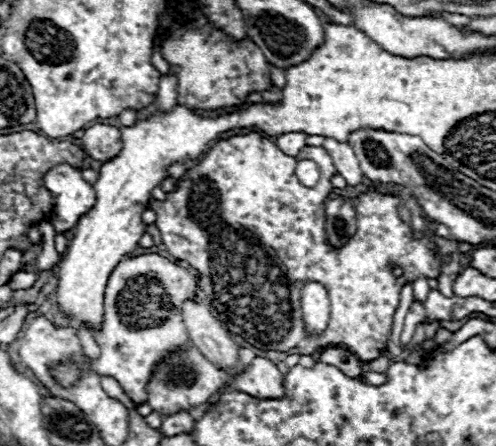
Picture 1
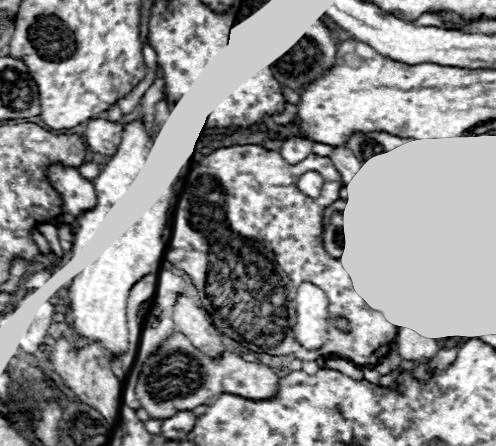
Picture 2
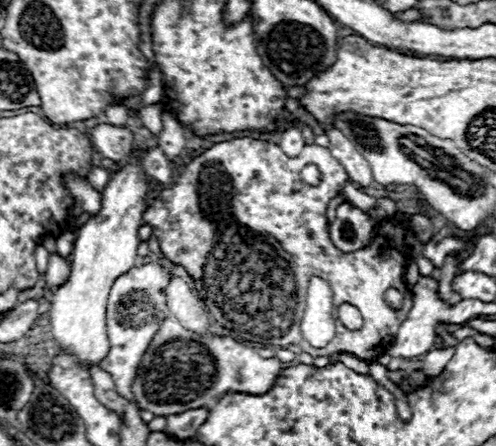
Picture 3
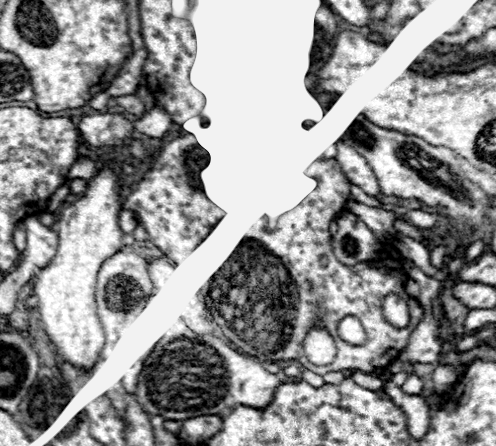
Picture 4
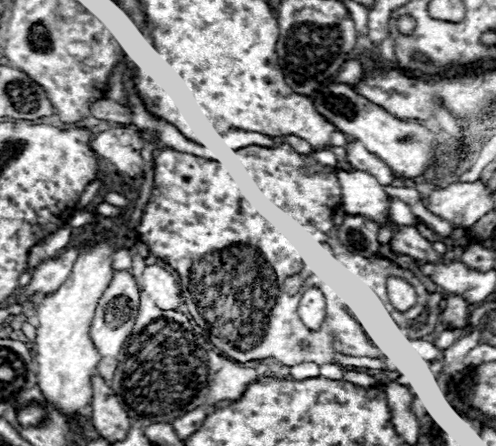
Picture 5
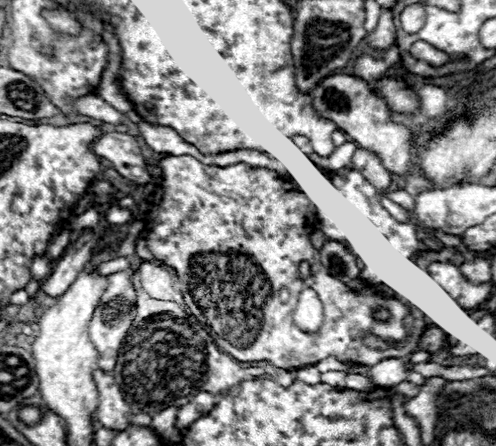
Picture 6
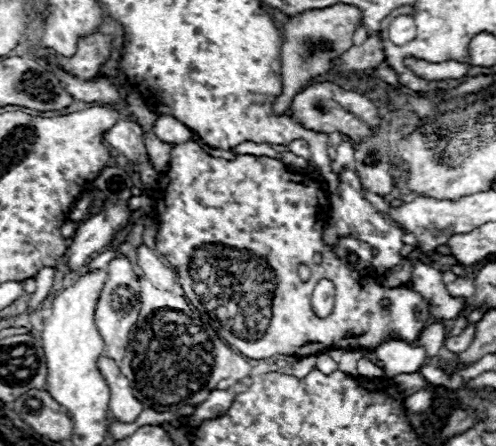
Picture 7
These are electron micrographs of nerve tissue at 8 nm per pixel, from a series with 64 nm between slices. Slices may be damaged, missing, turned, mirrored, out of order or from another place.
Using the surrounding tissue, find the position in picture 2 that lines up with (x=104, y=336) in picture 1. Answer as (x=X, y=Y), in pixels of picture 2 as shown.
(x=125, y=346)

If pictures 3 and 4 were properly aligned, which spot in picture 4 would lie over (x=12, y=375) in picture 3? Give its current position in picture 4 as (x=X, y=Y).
(x=11, y=363)

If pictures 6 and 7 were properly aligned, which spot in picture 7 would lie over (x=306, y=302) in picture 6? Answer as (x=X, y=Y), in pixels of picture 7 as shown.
(x=319, y=290)

